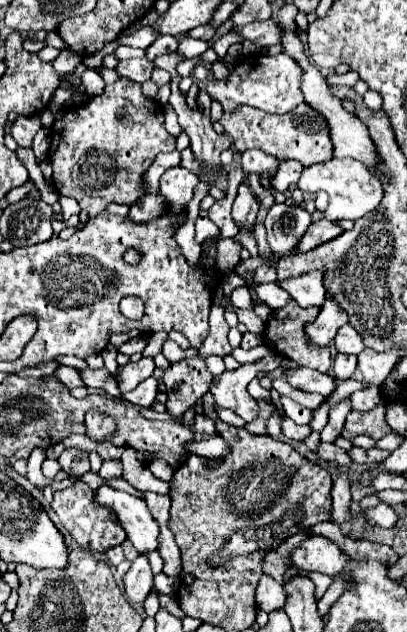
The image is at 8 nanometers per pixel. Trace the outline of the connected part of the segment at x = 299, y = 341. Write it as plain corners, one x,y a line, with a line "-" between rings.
290,301
286,307
276,309
268,317
268,321
264,325
264,329
266,329
266,337
264,337
266,347
270,347
272,351
276,351
278,355
284,355
284,357
300,363
302,367
310,367
310,369
316,369
320,373
328,373
328,369
332,367
332,359
330,359
328,347
312,345
310,339
308,339
308,335
306,335
306,331
304,331
304,327
308,323
312,323
318,313
320,313
320,307
308,307
308,309
304,309
296,301

